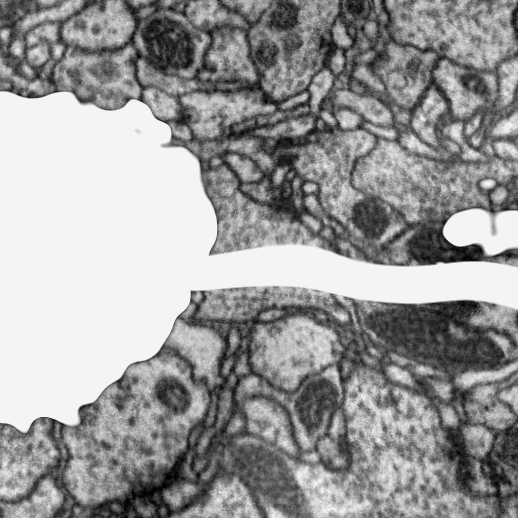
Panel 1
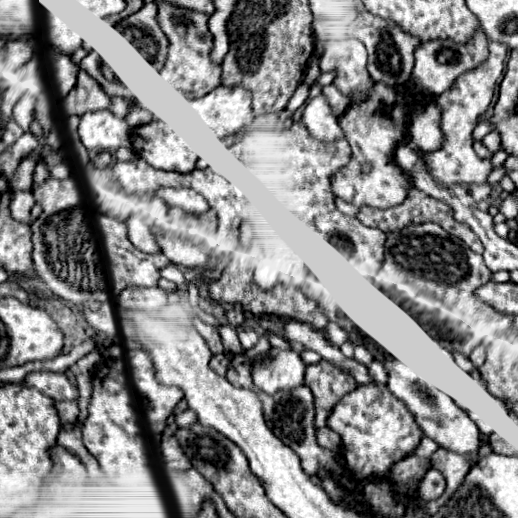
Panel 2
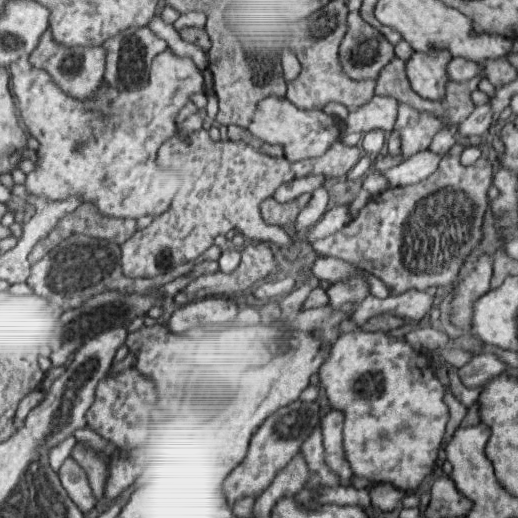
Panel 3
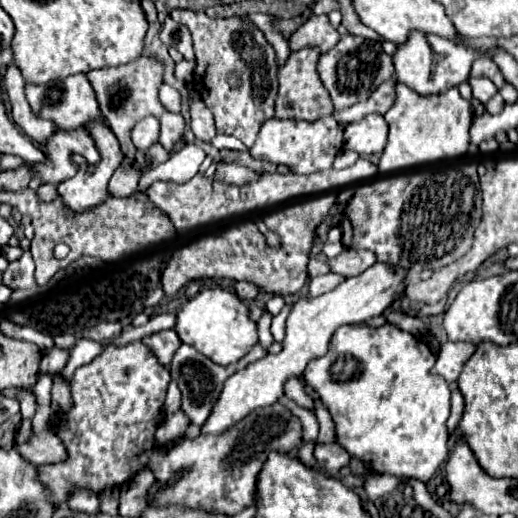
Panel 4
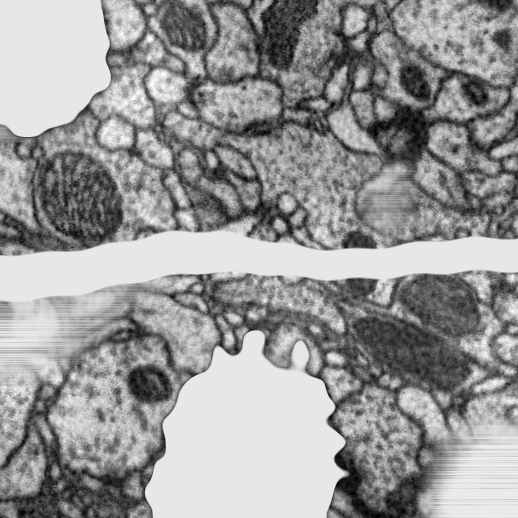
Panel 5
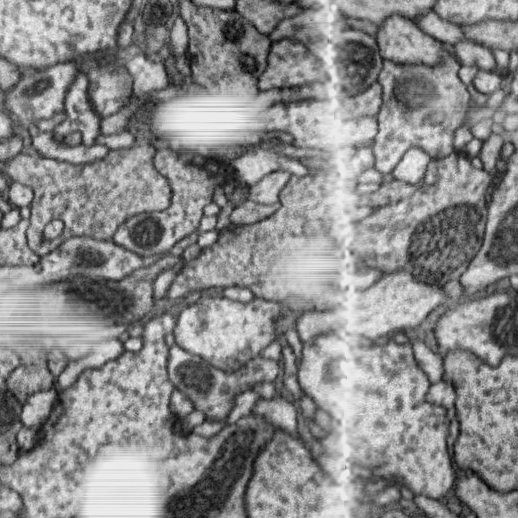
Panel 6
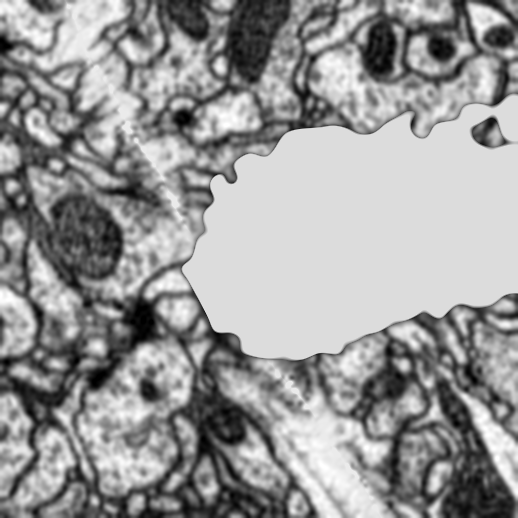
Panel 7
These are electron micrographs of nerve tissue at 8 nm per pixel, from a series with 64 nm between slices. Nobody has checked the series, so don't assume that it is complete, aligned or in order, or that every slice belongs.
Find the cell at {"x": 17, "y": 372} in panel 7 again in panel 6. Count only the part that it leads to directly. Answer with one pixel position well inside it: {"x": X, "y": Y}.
{"x": 442, "y": 394}

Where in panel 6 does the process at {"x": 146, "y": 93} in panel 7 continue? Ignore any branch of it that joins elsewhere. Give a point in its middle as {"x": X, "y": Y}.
{"x": 287, "y": 66}

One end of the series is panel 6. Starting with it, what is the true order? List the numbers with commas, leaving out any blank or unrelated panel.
6, 1, 4, 5, 2, 3, 7

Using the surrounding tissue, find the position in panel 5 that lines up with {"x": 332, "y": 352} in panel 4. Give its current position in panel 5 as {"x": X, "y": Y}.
{"x": 172, "y": 365}

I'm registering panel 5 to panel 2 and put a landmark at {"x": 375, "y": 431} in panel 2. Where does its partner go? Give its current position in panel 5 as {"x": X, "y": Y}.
{"x": 377, "y": 437}

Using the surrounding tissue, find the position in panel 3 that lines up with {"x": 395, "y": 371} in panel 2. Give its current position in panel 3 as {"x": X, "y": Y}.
{"x": 104, "y": 352}

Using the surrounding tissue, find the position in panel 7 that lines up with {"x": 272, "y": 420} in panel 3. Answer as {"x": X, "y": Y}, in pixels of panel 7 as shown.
{"x": 249, "y": 427}

